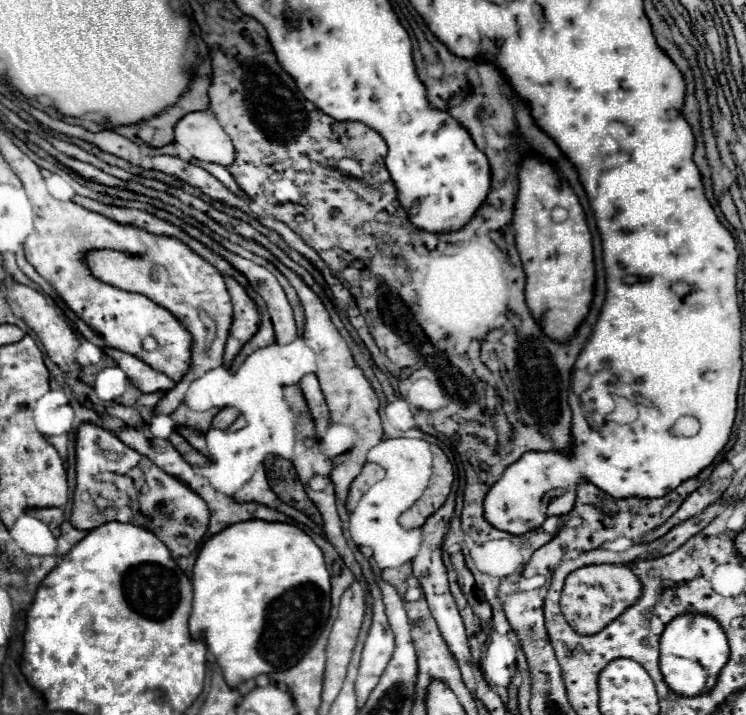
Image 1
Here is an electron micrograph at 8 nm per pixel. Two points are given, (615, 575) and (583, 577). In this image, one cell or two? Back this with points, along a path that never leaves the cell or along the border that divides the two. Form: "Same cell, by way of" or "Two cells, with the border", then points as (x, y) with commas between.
Same cell, by way of (599, 575)

